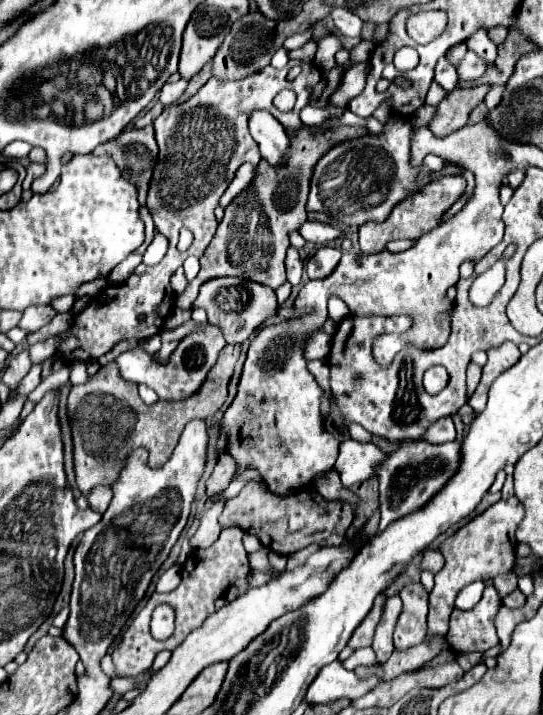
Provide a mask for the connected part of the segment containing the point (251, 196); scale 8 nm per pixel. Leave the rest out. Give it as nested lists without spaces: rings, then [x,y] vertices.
[[[304,126],[298,132],[294,130],[290,138],[288,158],[272,166],[268,160],[260,160],[256,168],[254,180],[236,196],[224,210],[224,218],[218,224],[216,236],[212,238],[210,246],[206,248],[204,256],[200,258],[200,272],[188,284],[186,292],[176,298],[176,306],[190,310],[190,304],[198,296],[198,288],[212,278],[218,276],[238,276],[246,280],[254,280],[276,290],[286,282],[284,258],[290,246],[290,232],[300,230],[300,226],[308,220],[306,202],[310,192],[310,180],[314,174],[316,162],[324,156],[324,152],[332,150],[336,144],[346,140],[362,138],[370,134],[366,126],[328,126],[318,130],[316,126]]]

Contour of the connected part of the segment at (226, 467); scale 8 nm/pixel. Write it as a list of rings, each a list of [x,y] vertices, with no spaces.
[[[216,464],[212,476],[206,480],[206,494],[226,490],[234,472],[234,464]]]

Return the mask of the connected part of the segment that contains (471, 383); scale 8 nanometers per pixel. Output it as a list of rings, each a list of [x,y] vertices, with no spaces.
[[[470,364],[468,366],[468,398],[474,394],[474,390],[476,390],[476,386],[478,386],[478,382],[480,382],[480,366],[476,366],[476,364]]]

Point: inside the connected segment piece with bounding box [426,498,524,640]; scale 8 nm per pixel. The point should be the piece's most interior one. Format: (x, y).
(483, 549)

